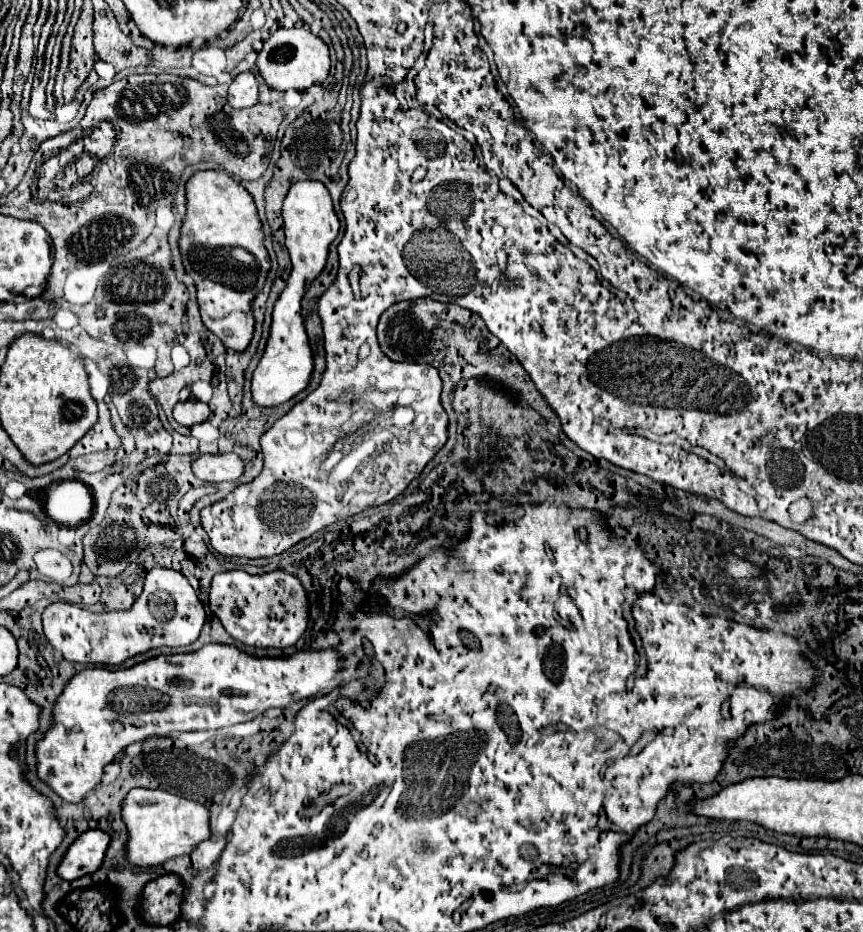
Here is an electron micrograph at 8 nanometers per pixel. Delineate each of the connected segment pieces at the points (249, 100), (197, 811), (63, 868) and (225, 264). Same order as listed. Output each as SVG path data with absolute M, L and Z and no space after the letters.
M243 72L231 82L227 102L233 108L249 108L259 102L259 82L251 72Z
M133 788L123 802L123 820L129 830L129 862L137 866L161 866L171 858L189 856L203 840L211 838L209 816L209 810L195 800L163 790Z
M87 830L85 834L81 834L71 844L61 866L57 868L59 876L65 880L77 880L81 876L87 876L99 870L99 864L103 864L109 840L111 840L109 834L103 830Z
M223 170L193 174L187 182L187 214L179 240L185 272L197 286L203 324L233 352L245 352L255 332L251 302L265 286L271 262L261 242L261 220L253 196Z

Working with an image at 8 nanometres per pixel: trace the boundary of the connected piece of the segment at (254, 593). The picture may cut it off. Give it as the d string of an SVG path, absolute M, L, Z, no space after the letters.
M241 570L216 574L211 582L209 603L225 630L239 642L259 648L293 646L309 624L309 594L301 580L287 572L267 572L251 576Z

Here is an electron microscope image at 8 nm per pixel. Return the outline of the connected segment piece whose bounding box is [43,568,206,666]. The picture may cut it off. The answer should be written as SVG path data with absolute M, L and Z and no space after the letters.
M153 568L145 578L143 594L135 600L133 608L93 614L65 602L55 602L43 612L43 632L57 652L65 652L65 660L121 666L125 660L151 648L193 644L199 638L205 620L203 603L187 578L177 570Z

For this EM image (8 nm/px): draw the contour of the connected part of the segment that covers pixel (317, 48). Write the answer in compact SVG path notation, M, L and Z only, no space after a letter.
M279 28L275 34L271 34L265 44L263 44L263 50L259 52L259 58L257 58L257 66L259 66L259 72L261 76L265 78L265 82L273 88L273 90L279 90L279 92L285 92L289 88L293 90L307 90L315 84L323 84L327 74L329 74L329 68L331 68L331 62L329 62L329 48L327 44L315 36L313 32L309 30L303 30L303 28Z

